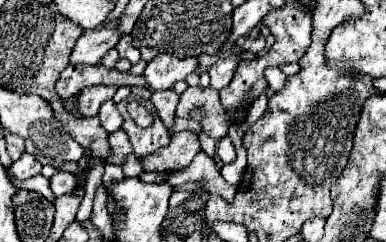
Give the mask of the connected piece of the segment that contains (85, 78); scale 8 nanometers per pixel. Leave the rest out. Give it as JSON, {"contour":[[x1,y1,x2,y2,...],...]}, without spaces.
{"contour":[[69,65,61,77,55,83,55,91,59,99,65,103,67,99,75,97,83,87,89,85,137,85,137,87,147,87,147,81,143,75,131,75,131,73,119,73,115,69,107,69,103,65,93,65,93,67,77,67]]}

